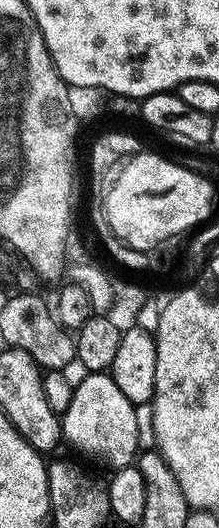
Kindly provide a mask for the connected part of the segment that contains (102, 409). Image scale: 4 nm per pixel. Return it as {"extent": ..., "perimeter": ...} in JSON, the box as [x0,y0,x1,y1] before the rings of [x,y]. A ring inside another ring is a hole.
{"extent":[61,372,139,468],"perimeter":[[[88,372],[82,377],[81,381],[76,382],[69,409],[61,416],[64,440],[81,452],[109,464],[110,468],[132,466],[139,453],[136,404],[131,403],[121,389],[117,388],[110,374]]]}

